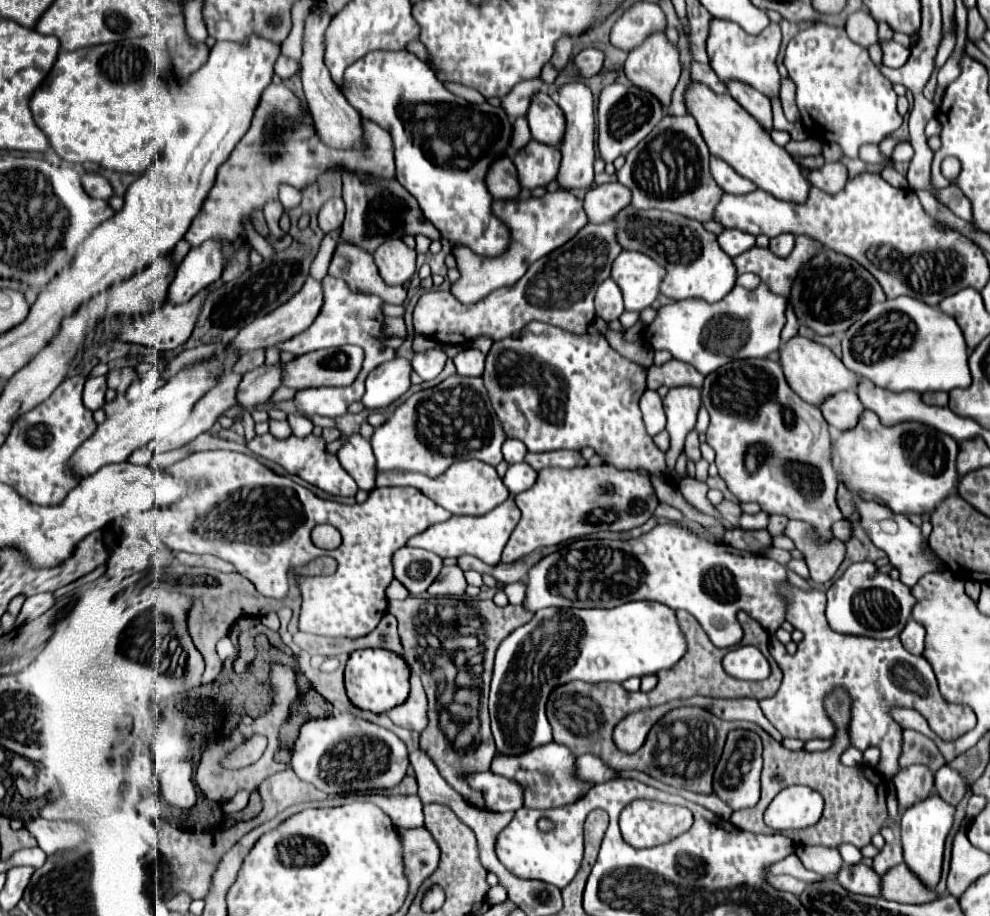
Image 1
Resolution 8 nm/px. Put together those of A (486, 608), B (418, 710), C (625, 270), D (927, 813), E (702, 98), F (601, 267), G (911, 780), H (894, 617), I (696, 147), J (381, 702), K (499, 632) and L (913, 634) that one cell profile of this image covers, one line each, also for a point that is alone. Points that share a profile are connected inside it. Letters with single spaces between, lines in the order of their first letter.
A K
B
C
D
E
F
G
H
I
J
L

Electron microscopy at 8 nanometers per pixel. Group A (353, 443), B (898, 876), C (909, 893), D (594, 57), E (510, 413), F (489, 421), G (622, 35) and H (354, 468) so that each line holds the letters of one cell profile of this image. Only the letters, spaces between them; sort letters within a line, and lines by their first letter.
A H
B C
D
E
F
G

